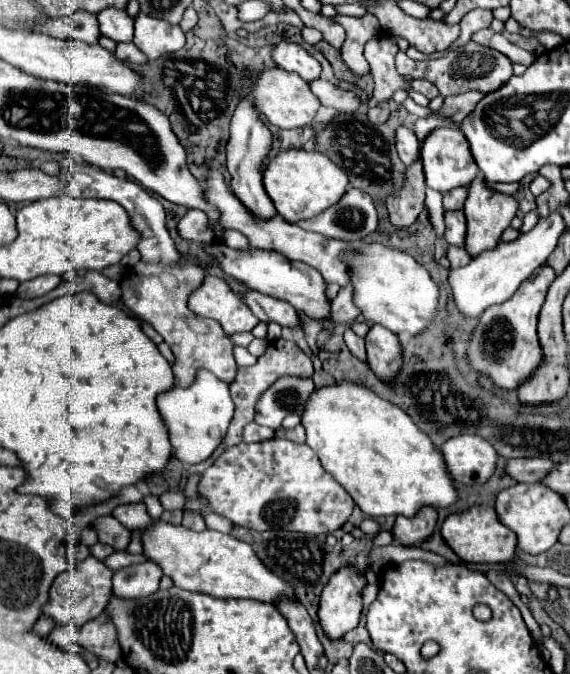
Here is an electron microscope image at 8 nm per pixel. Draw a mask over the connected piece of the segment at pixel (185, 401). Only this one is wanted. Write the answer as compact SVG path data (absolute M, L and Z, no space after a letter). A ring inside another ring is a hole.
M199 371L197 381L187 387L173 387L165 391L157 399L157 407L161 413L161 419L167 427L169 443L173 445L173 455L183 463L183 465L197 465L213 455L217 445L223 441L229 421L233 417L233 401L229 395L229 385L219 381L213 373L209 371Z

